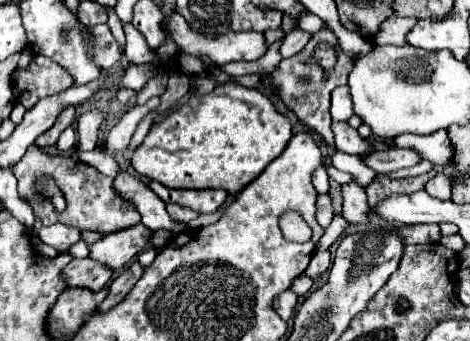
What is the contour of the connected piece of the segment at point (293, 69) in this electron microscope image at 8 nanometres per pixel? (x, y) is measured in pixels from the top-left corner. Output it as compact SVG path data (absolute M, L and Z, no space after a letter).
M323 24L323 28L311 36L309 44L299 52L295 54L293 58L287 58L287 60L281 60L281 86L271 86L275 88L275 96L287 106L289 112L293 112L293 116L307 128L307 130L315 130L321 134L323 142L331 148L331 150L337 150L335 148L335 138L333 138L333 132L331 132L331 114L329 114L329 100L331 100L331 92L337 88L337 86L345 86L347 84L347 76L353 68L353 60L339 50L337 46L337 66L333 70L333 74L329 78L323 76L323 70L321 68L315 68L311 64L305 64L307 62L307 56L311 56L311 52L315 50L315 44L319 42L329 42L329 44L335 44L337 42L337 36L335 32Z

